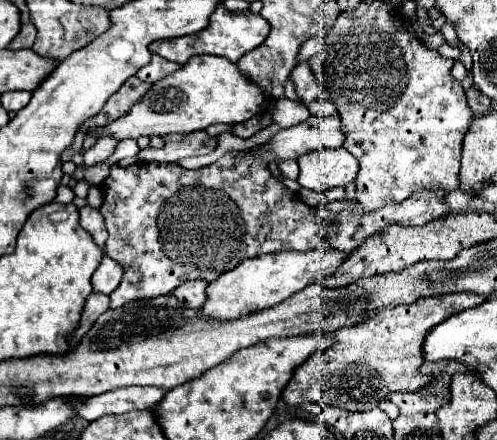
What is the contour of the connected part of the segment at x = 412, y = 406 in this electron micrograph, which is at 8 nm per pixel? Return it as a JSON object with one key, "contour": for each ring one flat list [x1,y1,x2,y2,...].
{"contour":[[438,376,430,386,424,386,418,392,394,392,388,396,398,408,402,416,418,414,418,412,436,412,448,400,448,388,444,376]]}

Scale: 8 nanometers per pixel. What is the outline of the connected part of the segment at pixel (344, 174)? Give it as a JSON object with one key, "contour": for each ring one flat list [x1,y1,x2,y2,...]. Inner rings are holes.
{"contour":[[344,148,312,150,298,160,298,182,304,188,326,192,334,186,346,186,354,182,358,174,358,160]]}

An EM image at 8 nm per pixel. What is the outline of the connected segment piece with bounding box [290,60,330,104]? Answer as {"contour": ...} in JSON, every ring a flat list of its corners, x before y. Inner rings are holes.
{"contour":[[306,60,306,62,300,62,300,64,292,70,290,80,294,82,296,92,298,92,298,96,304,100,304,104,330,99,330,94,328,94,325,86,320,84,318,76,312,72,308,60]]}

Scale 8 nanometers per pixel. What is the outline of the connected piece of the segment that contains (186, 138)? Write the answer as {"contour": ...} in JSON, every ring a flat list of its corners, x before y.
{"contour":[[194,132,194,134,172,134,166,138,166,152,170,154,170,160,176,162,186,156,202,156,210,154,216,146,216,140,210,138,206,132]]}

